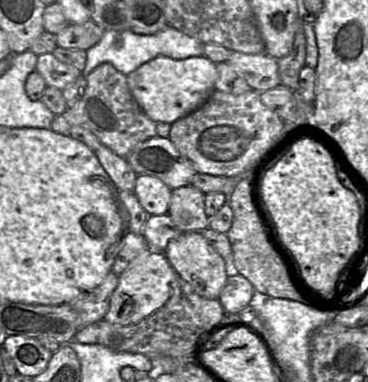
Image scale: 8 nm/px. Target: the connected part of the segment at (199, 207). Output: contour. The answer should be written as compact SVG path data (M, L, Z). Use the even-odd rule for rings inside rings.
M193 185L172 189L167 214L182 232L208 228L210 218L205 213L205 194Z

